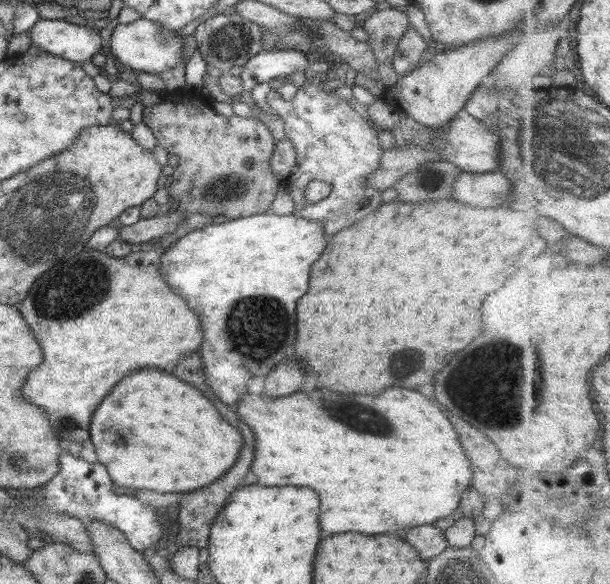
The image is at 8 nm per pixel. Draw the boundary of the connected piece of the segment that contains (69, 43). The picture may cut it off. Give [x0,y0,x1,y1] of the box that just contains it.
[27,18,101,63]

